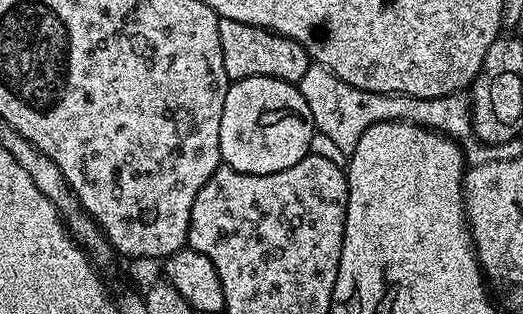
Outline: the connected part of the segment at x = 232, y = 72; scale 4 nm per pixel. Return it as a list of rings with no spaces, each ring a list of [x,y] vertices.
[[[219,19],[221,32],[221,56],[225,56],[225,72],[231,82],[249,76],[273,76],[286,82],[298,83],[311,65],[307,49],[297,40],[276,34],[273,30],[257,28],[253,24],[241,24],[237,20]]]

